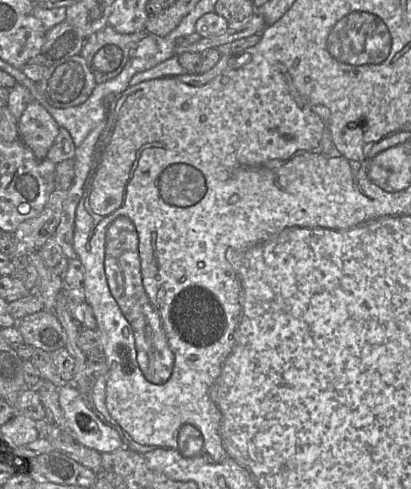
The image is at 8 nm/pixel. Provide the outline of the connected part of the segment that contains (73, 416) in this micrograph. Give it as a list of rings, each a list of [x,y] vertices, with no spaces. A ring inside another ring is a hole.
[[[72,383],[59,386],[58,394],[64,418],[77,443],[99,453],[111,453],[125,447],[118,431],[95,414]]]

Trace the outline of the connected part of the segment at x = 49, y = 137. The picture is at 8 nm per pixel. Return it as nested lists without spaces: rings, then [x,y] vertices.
[[[37,100],[27,105],[18,121],[19,139],[40,160],[47,158],[59,129],[51,114]]]

